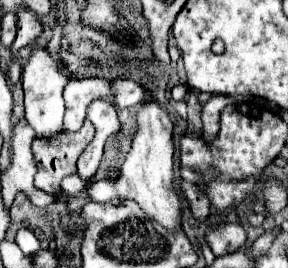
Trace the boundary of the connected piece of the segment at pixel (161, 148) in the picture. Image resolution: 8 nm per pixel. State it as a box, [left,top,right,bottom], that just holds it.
[92,94,180,228]

